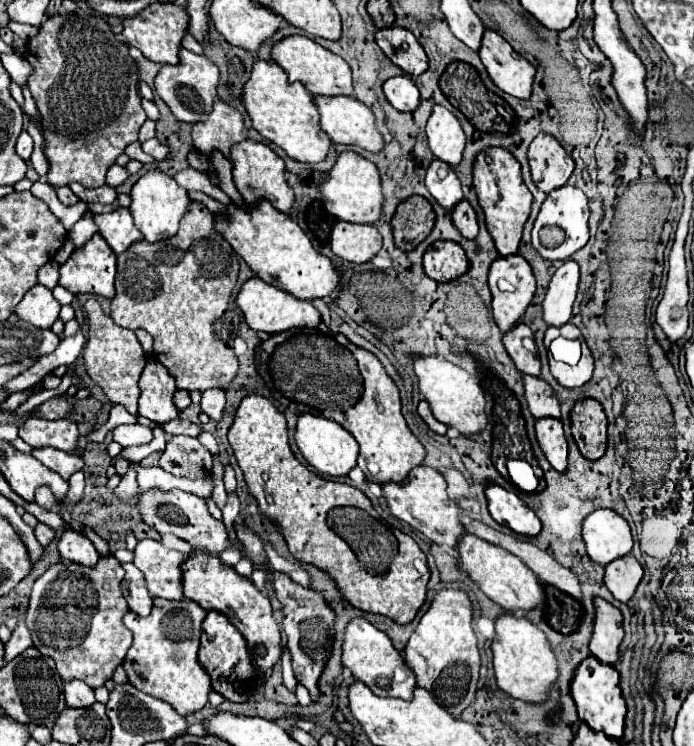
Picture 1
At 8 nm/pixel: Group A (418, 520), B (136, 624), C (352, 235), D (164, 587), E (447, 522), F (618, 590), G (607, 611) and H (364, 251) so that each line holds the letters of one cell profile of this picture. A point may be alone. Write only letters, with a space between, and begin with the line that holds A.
A E
B
C H
D
F
G

